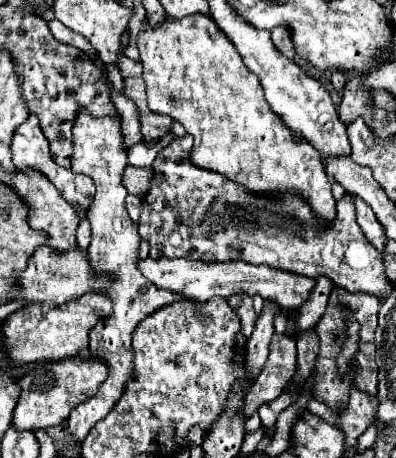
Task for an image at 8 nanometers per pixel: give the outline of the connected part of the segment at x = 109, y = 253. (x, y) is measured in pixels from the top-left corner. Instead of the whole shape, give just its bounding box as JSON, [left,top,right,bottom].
[67,110,185,440]

